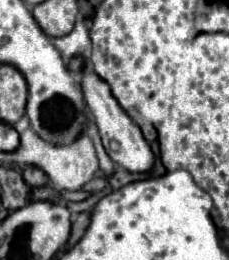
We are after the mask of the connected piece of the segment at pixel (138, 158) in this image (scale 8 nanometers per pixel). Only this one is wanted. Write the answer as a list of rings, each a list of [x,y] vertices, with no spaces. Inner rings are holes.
[[[81,73],[81,91],[83,91],[83,97],[93,113],[93,119],[99,127],[99,133],[101,133],[101,141],[103,141],[103,147],[107,151],[107,155],[121,167],[125,167],[127,171],[131,173],[145,173],[153,167],[153,153],[151,153],[151,147],[149,143],[145,141],[139,125],[121,109],[119,101],[113,97],[111,93],[111,87],[109,83],[105,83],[97,73]]]

